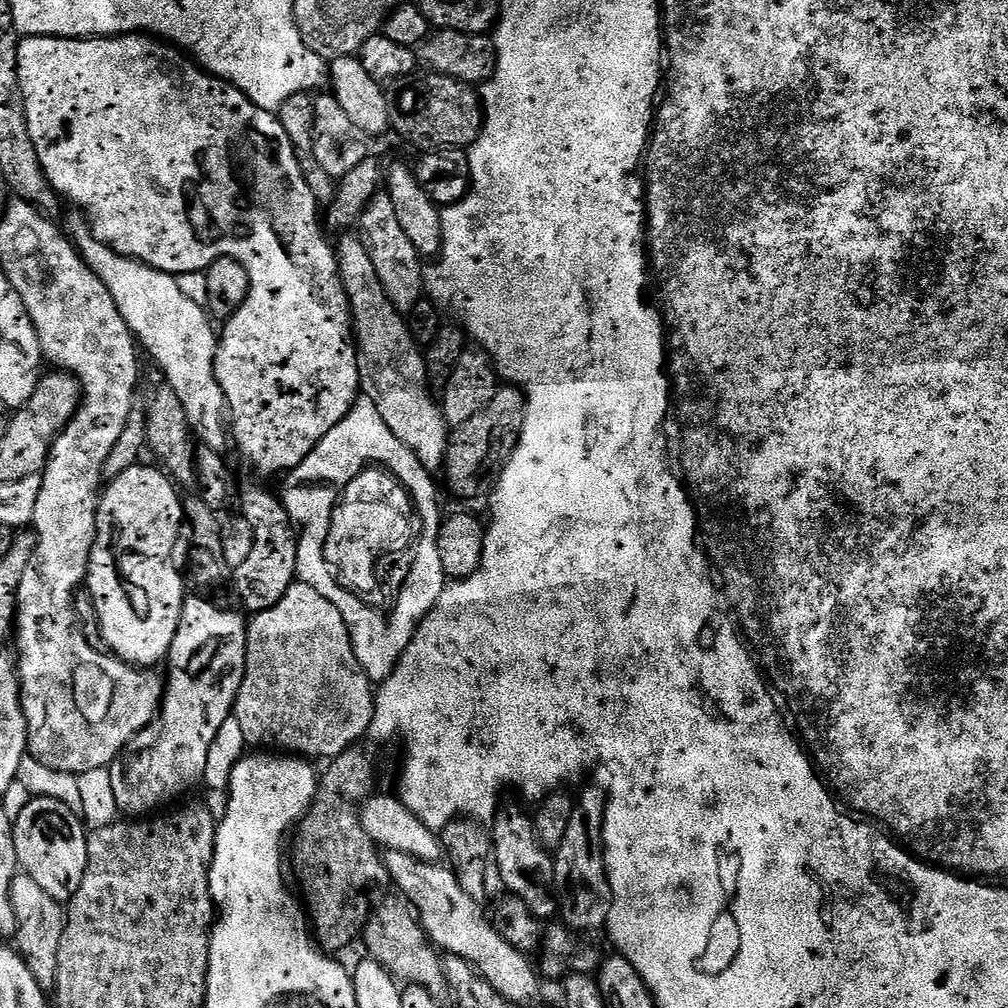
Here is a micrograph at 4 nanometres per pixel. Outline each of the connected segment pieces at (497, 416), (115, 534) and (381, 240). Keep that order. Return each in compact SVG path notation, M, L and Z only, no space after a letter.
M516 386L497 387L494 398L467 422L455 425L448 438L442 476L448 479L452 492L464 500L491 497L492 489L500 481L502 470L510 462L520 441L524 425L526 401L523 391Z
M141 462L130 470L122 470L122 474L111 477L103 489L100 508L96 512L96 541L88 563L86 591L97 608L103 641L112 646L111 655L137 668L151 669L172 649L182 618L186 591L172 555L176 552L180 527L183 529L186 521L177 485L167 472L159 467L147 468L146 464Z
M387 191L377 192L360 215L358 235L370 254L370 262L374 262L374 271L378 274L378 282L382 282L382 290L386 290L386 298L390 298L390 302L402 314L411 312L425 291L426 268L420 265L422 257L414 242L406 238L398 223L398 213L394 211L394 202L390 202Z

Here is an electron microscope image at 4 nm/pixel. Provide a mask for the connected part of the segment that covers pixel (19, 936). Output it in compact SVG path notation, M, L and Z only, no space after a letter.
M16 875L13 879L12 900L19 924L14 937L15 947L21 958L30 966L30 972L44 989L55 985L58 974L58 946L62 946L62 934L66 919L66 908L61 901L50 898L42 886L30 876Z

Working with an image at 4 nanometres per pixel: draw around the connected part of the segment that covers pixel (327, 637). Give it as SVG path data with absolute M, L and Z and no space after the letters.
M294 582L282 594L282 598L274 606L270 606L265 612L255 613L247 621L248 625L248 653L246 654L246 670L242 678L242 686L238 690L238 698L234 709L234 723L242 730L245 745L254 747L256 750L279 750L284 754L295 754L301 758L313 758L312 756L325 756L331 758L342 754L348 748L357 743L356 740L361 735L367 733L372 724L372 715L376 709L376 697L374 695L373 681L369 680L366 670L358 662L354 654L354 646L351 645L350 632L346 622L343 621L342 614L338 612L338 607L334 606L329 599L322 597L314 590L314 586Z

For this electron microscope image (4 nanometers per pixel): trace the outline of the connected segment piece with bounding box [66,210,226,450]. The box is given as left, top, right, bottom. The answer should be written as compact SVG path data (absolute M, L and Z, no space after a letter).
M72 210L68 216L66 232L81 258L90 266L90 270L94 270L94 274L102 278L106 290L110 290L126 326L130 326L139 345L148 350L164 371L168 378L167 387L172 388L174 394L178 394L178 402L182 402L186 410L193 433L207 447L223 449L226 405L224 391L222 386L218 386L214 370L218 332L217 329L212 329L214 324L205 305L186 298L171 271L152 268L130 255L118 254L109 244L101 242L93 234L92 225L88 223L83 212Z

